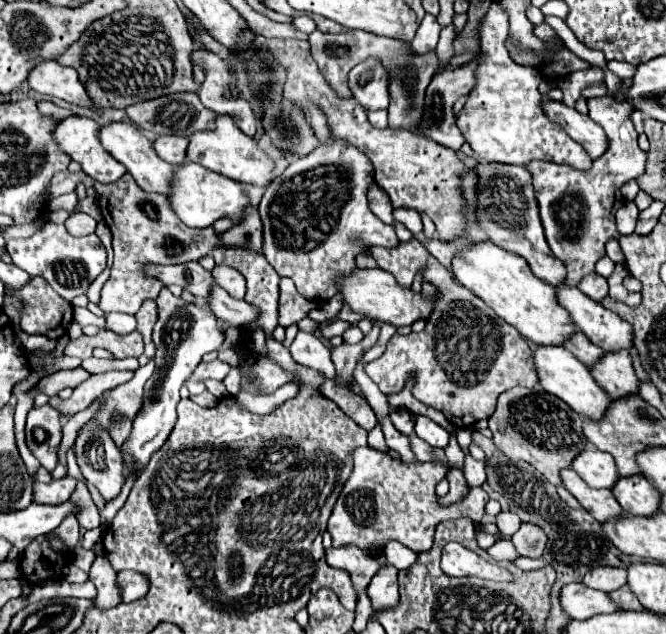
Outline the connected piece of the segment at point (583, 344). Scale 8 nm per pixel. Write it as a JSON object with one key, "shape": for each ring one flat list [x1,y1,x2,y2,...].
{"shape":[[577,333,575,337,571,337,565,345,567,351,571,351,581,363,585,363,587,367,593,367,597,361,601,361,601,355,605,355,597,345,593,345,583,333]]}

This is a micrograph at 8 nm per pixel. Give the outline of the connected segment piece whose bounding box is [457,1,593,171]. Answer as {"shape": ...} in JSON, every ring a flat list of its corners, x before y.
{"shape":[[493,1,487,15,481,21,481,63,477,65,477,85,469,93,467,105,457,115,457,127,465,141,471,145,475,155,487,163,509,163,527,165,533,159,549,163,569,165,573,169,591,169,593,159,577,145,561,125,549,121,541,109,543,95,539,93,541,73,533,67,517,65,505,49,509,35,507,13]]}

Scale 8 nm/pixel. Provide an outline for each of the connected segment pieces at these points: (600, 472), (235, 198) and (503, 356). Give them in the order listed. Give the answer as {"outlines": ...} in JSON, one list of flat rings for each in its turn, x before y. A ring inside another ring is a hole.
{"outlines":[[[589,449,577,455,571,469,579,473,579,477,589,487,595,487,595,489,613,489,613,485,619,479,613,457,609,457,609,453,603,453,599,449]],[[185,163,175,169,173,193,169,195,169,201,173,205,173,211,189,227,211,227,217,219,223,217,229,217,233,225,237,225,237,221,245,217,245,209,251,205,241,183,223,177,221,173,209,171,197,163]],[[415,239,399,243,397,249,371,247,367,253,377,265,397,279,399,285,411,287,413,277,423,269,423,279,435,283,441,299,429,317,425,331,397,335,389,339,385,353,373,363,365,363,367,375,379,385,381,393,391,395,403,391,409,379,415,381,413,395,425,405,439,409,455,427,467,429,469,425,489,419,495,411,497,397,511,387,535,387,537,371,533,365,531,345,511,327,501,321,489,305,477,299,469,289,453,281,451,273]]]}

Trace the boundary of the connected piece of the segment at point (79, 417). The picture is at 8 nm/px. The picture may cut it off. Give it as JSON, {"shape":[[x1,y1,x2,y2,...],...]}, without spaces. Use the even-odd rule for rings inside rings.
{"shape":[[96,400,84,411,74,414,70,418,64,418,62,422,63,437,59,446,58,459,60,463,67,466,66,452,73,446,77,437,77,431,87,423,98,412,102,400]]}

